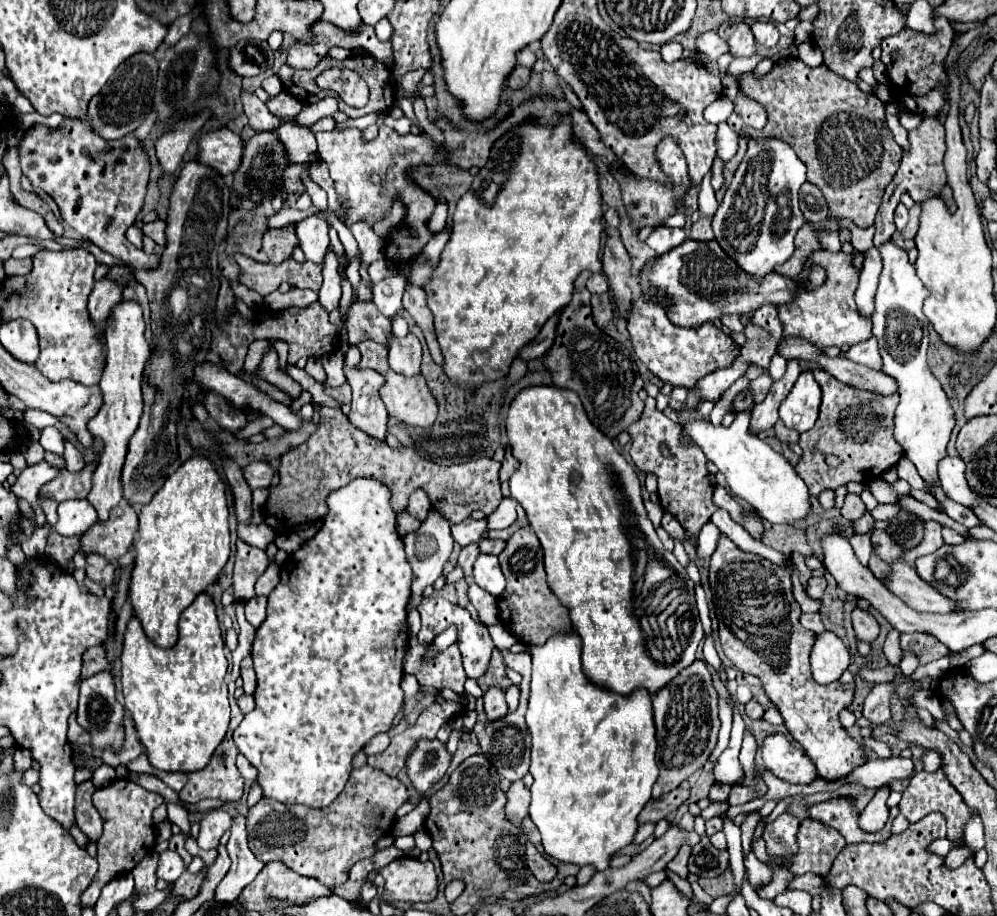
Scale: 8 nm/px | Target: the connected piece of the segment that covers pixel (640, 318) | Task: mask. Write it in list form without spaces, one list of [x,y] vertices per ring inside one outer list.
[[[644,294],[632,304],[632,310],[628,314],[628,332],[636,358],[646,364],[662,382],[672,386],[694,388],[694,382],[698,382],[702,376],[712,374],[720,368],[730,368],[740,354],[740,346],[734,342],[734,338],[714,324],[700,326],[696,330],[672,326],[664,314],[664,308],[650,304]]]

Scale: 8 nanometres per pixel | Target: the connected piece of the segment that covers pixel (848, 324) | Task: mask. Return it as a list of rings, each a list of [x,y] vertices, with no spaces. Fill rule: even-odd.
[[[816,250],[808,256],[804,270],[796,276],[796,294],[790,302],[778,306],[778,318],[784,328],[784,338],[802,338],[810,344],[824,348],[824,346],[854,346],[858,342],[864,342],[872,338],[872,320],[862,316],[856,302],[854,292],[858,288],[860,270],[854,266],[854,254],[846,252],[828,252],[828,250]],[[814,266],[824,268],[826,280],[818,288],[808,288],[806,280]]]

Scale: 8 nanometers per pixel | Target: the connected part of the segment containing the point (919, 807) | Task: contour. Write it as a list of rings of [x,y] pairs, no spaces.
[[[936,770],[936,772],[916,772],[908,784],[908,788],[902,792],[902,800],[898,804],[900,814],[904,814],[908,818],[908,822],[916,822],[920,818],[924,818],[930,812],[940,812],[946,816],[948,820],[948,838],[958,838],[964,832],[964,822],[968,820],[970,814],[974,814],[972,808],[968,808],[960,796],[960,792],[948,782],[944,770]]]

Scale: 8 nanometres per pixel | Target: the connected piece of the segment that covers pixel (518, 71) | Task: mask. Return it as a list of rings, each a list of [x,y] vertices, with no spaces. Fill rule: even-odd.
[[[518,64],[518,66],[514,66],[514,70],[512,70],[512,74],[508,76],[506,84],[508,84],[510,88],[520,88],[520,86],[524,86],[524,84],[528,82],[528,76],[530,76],[530,70]]]

